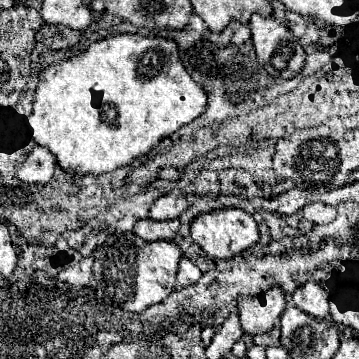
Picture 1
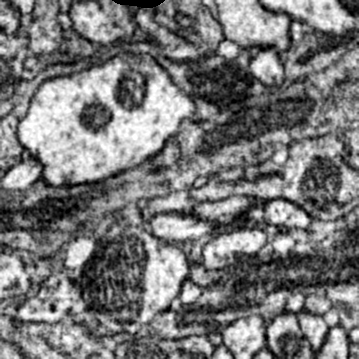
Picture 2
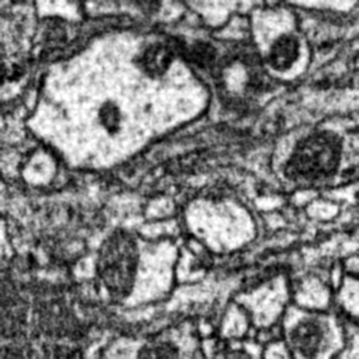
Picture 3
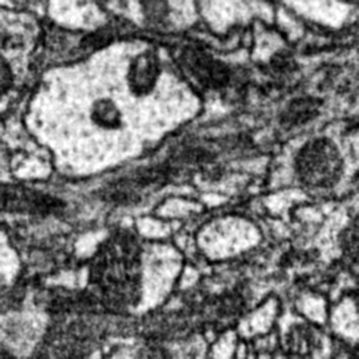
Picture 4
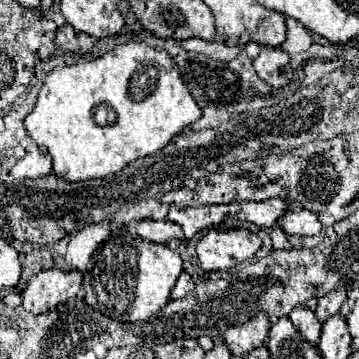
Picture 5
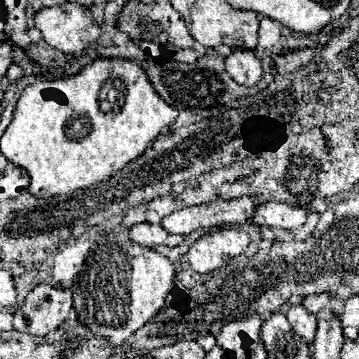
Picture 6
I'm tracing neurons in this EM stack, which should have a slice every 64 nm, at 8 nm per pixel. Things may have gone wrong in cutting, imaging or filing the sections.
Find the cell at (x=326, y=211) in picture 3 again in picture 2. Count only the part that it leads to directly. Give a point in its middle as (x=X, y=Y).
(x=279, y=212)

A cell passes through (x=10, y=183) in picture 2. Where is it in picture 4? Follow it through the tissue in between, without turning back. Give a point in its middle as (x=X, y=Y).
(x=38, y=166)

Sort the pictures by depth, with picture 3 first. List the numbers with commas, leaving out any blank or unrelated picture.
3, 1, 4, 5, 6, 2

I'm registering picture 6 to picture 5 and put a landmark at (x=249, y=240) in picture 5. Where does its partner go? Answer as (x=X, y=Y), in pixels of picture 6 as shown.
(x=237, y=236)

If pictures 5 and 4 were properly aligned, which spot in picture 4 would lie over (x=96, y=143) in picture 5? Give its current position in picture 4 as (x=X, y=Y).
(x=95, y=142)

